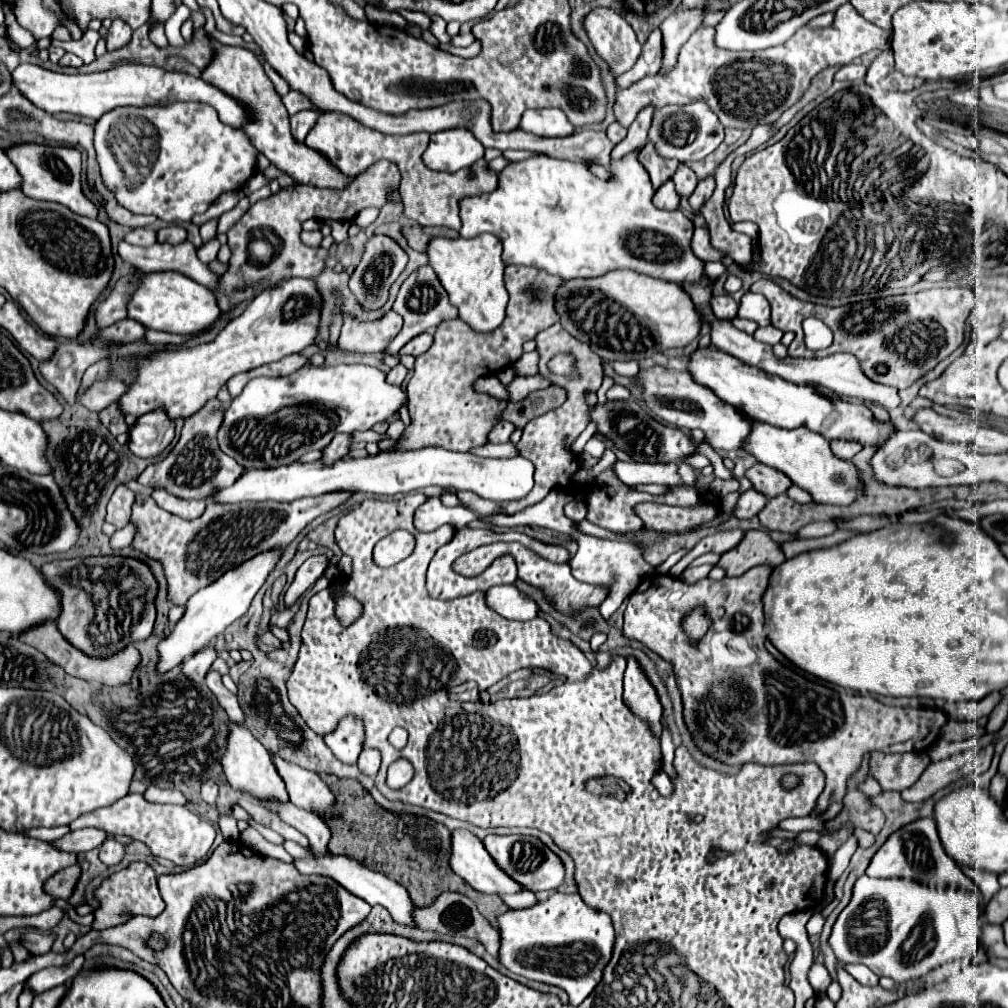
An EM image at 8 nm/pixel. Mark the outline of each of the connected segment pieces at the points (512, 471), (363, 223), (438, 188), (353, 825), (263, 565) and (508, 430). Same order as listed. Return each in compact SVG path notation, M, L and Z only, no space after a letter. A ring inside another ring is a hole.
M423 448L409 452L379 452L377 456L367 456L359 460L339 460L331 468L321 462L311 464L287 464L267 470L245 470L233 486L215 490L207 500L217 504L237 504L237 502L291 502L303 496L325 494L333 490L353 490L371 494L407 494L425 486L441 486L459 490L471 490L477 496L493 502L509 502L525 498L533 490L533 464L523 458L481 458L471 452L453 452L443 448Z
M366 208L359 212L354 219L353 223L358 225L360 228L366 228L372 224L379 215L379 209L376 208Z
M339 112L319 114L319 120L307 134L305 144L309 148L323 152L347 176L357 176L379 160L393 162L401 172L403 214L407 218L419 222L421 226L445 226L451 230L459 230L461 228L459 202L467 196L479 196L479 194L493 192L499 184L499 174L495 170L491 170L485 160L479 160L473 166L461 168L453 174L429 170L421 160L421 154L425 152L425 148L429 144L427 132L389 136L389 134L375 132L375 130L363 126L361 122L353 120L351 116L339 114Z
M321 774L321 778L335 794L337 810L343 814L343 820L327 822L327 826L331 826L331 832L333 832L331 852L351 856L357 862L365 864L367 868L397 880L401 886L407 888L415 906L431 906L435 898L445 890L463 892L469 898L473 898L473 902L477 904L485 920L493 928L499 928L497 918L511 908L499 896L479 894L451 870L449 866L451 832L443 824L437 824L423 816L413 816L413 814L395 816L385 812L381 806L373 802L371 794L363 790L363 786L357 780L341 780L329 774Z
M283 548L265 550L263 554L257 554L251 560L225 572L219 580L215 580L215 584L199 590L187 602L187 610L185 610L183 618L175 624L173 632L159 644L159 656L161 656L159 664L157 664L159 672L167 672L173 666L177 666L179 662L183 662L187 656L203 650L209 642L215 640L217 634L221 634L229 624L233 624L237 618L241 618L247 612L247 608L251 606L253 596L259 592L259 588L263 586L263 582L271 574L271 570L281 560L281 556L283 556Z
M499 422L499 426L495 426L495 430L491 432L491 442L507 442L513 430L517 430L517 426L513 426L511 422Z

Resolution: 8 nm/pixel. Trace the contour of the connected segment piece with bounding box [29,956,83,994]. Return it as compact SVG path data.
M75 956L69 964L65 964L63 968L61 966L49 966L41 972L37 972L35 976L31 976L31 988L35 994L43 992L43 990L49 990L53 986L59 986L59 984L65 984L69 982L77 972L79 972L79 966L83 964L83 956Z

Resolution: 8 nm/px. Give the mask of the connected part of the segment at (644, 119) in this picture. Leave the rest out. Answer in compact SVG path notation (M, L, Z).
M649 104L649 106L645 106L645 108L637 114L637 118L633 120L633 124L629 126L627 136L613 148L611 158L621 158L621 154L627 154L627 152L631 152L631 150L635 150L635 148L641 148L641 146L647 142L647 132L649 132L649 128L651 128L653 112L655 112L655 108Z

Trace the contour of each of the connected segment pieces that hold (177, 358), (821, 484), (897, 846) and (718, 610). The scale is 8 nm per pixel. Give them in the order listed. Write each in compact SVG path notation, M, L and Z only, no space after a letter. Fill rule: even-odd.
M283 278L275 286L263 288L247 310L229 322L219 336L209 344L193 348L161 348L151 356L131 356L133 380L127 392L117 400L121 414L143 416L151 410L165 410L171 420L189 418L197 414L209 400L217 398L221 386L241 372L257 366L277 362L287 354L303 352L313 344L319 322L321 298L311 280Z
M755 422L747 442L745 452L753 454L759 462L787 474L795 486L801 486L807 490L817 504L837 504L837 506L849 506L859 498L859 470L851 464L851 460L841 460L831 452L831 446L827 440L823 440L821 434L815 434L811 430L795 428L795 430L783 430L775 426L767 426L761 422Z
M931 816L919 818L915 822L905 824L903 828L895 830L871 858L867 874L875 876L875 878L889 878L889 876L891 878L895 878L895 876L915 878L917 882L927 882L931 886L963 886L963 888L975 892L975 896L979 898L979 906L985 908L985 902L983 902L979 890L975 890L975 884L963 876L963 872L959 870L955 860L951 856L947 856L947 852L943 850L935 820Z
M755 566L747 570L747 574L739 578L725 576L723 580L703 578L695 584L689 584L681 578L651 574L647 576L637 590L629 596L625 608L623 636L629 640L637 640L647 646L651 652L659 654L659 658L667 660L673 666L673 674L677 678L677 688L683 700L683 718L685 726L691 732L693 742L707 756L721 760L727 766L741 766L747 762L763 764L763 766L781 766L781 764L797 764L797 762L813 762L817 764L827 780L829 788L823 792L809 814L811 818L819 818L823 822L833 820L843 810L843 796L849 786L849 778L855 774L855 766L861 764L861 758L867 752L883 752L883 754L899 754L899 752L923 752L939 740L939 728L947 722L945 714L937 708L897 708L885 706L877 700L857 696L847 692L845 688L829 688L823 682L811 678L803 678L793 670L785 670L763 646L763 604L761 596L767 588L767 578L771 574L771 566ZM691 606L707 606L707 614L711 614L713 628L699 642L699 650L691 650L687 642L683 642L683 632L679 630L679 618L683 610ZM725 630L727 638L731 638L731 654L721 656L711 652L711 636L715 632Z

